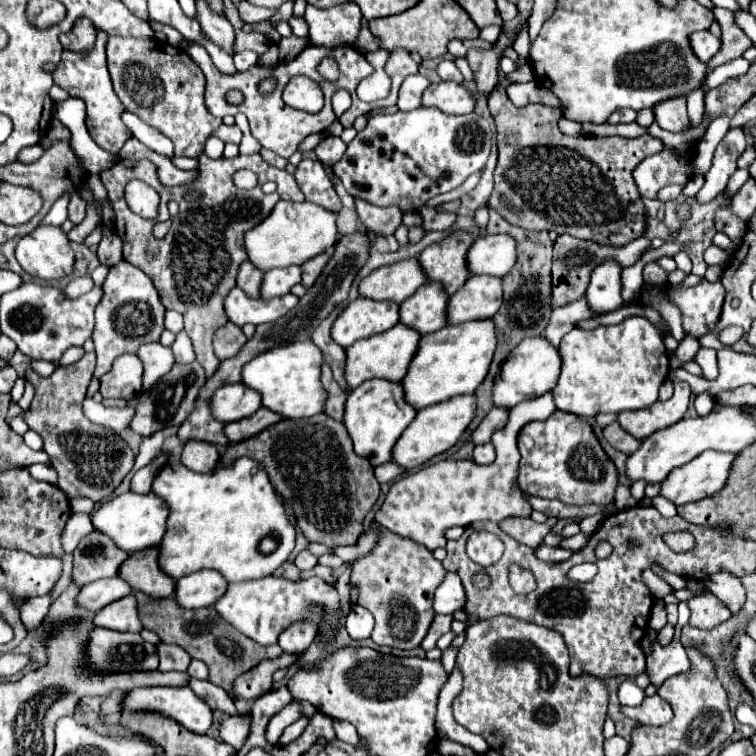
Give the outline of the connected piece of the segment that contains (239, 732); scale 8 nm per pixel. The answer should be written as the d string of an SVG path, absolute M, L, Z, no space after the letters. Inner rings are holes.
M251 711L243 713L243 715L235 715L235 717L227 717L221 727L221 739L225 743L229 743L235 749L241 749L241 745L245 743L247 735L249 735L249 723L251 723Z

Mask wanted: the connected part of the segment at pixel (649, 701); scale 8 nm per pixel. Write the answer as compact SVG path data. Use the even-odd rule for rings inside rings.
M659 695L647 697L639 707L621 707L621 711L625 717L643 725L665 725L673 719L673 709L669 709L669 703L661 701Z

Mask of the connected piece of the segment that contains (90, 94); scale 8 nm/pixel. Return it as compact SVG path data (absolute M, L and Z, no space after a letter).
M97 33L97 41L95 41L95 47L93 47L91 53L79 55L79 53L63 51L61 63L57 65L57 69L53 73L53 79L71 97L79 97L79 99L85 101L85 105L87 105L87 119L85 119L85 123L87 123L89 135L93 137L93 141L101 149L105 149L107 153L117 157L121 147L123 147L123 143L129 139L131 131L121 121L121 113L123 113L125 107L121 105L119 97L113 91L113 85L111 85L111 77L109 77L107 63L105 63L105 43L107 43L105 33Z

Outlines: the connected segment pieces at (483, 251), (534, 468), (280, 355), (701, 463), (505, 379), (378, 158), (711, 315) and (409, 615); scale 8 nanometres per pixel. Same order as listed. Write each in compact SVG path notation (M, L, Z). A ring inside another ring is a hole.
M483 235L467 253L471 275L503 277L515 263L515 241L509 235Z
M555 411L547 421L527 423L519 431L519 487L525 495L559 499L567 505L613 503L617 471L603 453L591 427L573 413Z
M297 341L293 345L269 349L243 365L243 371L241 371L243 385L247 385L249 389L255 389L261 395L263 407L271 409L281 417L287 417L287 419L313 417L323 411L323 403L325 403L325 393L319 381L321 361L323 361L323 355L313 345L313 341L305 341L305 343Z
M705 451L693 461L673 469L673 473L661 481L659 495L675 505L685 505L709 497L723 489L733 459L733 453Z
M531 337L521 341L517 349L507 357L505 365L501 367L501 373L493 385L493 405L503 409L513 409L521 401L529 401L535 397L541 397L543 393L551 391L559 377L561 359L557 355L557 349L551 347L543 337Z
M419 107L415 111L397 111L393 115L377 115L371 117L367 127L355 135L355 139L347 145L345 155L337 165L333 165L333 173L341 179L345 191L351 197L359 197L379 207L395 205L401 211L417 211L423 203L439 193L447 193L459 187L471 173L479 171L491 151L491 129L485 117L477 113L467 115L445 115L439 109Z
M701 279L697 287L687 287L677 291L669 291L669 287L661 287L661 291L673 303L679 305L683 313L685 333L693 337L701 337L715 327L725 297L725 289L719 281L711 283L707 279Z
M377 521L371 523L371 529L379 529L379 541L367 555L351 565L351 587L359 589L357 603L375 617L373 641L377 645L415 649L421 645L435 617L431 607L433 593L447 571L423 545L389 533L389 529L377 525Z

